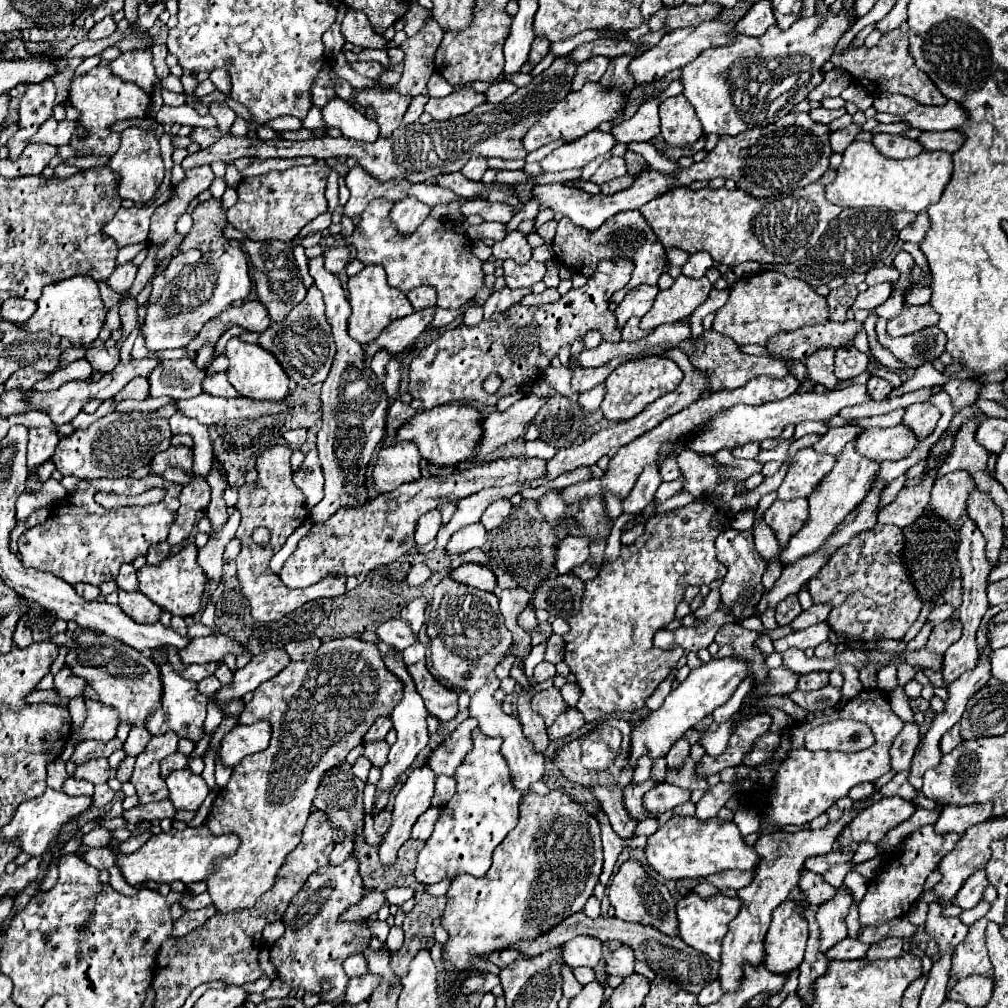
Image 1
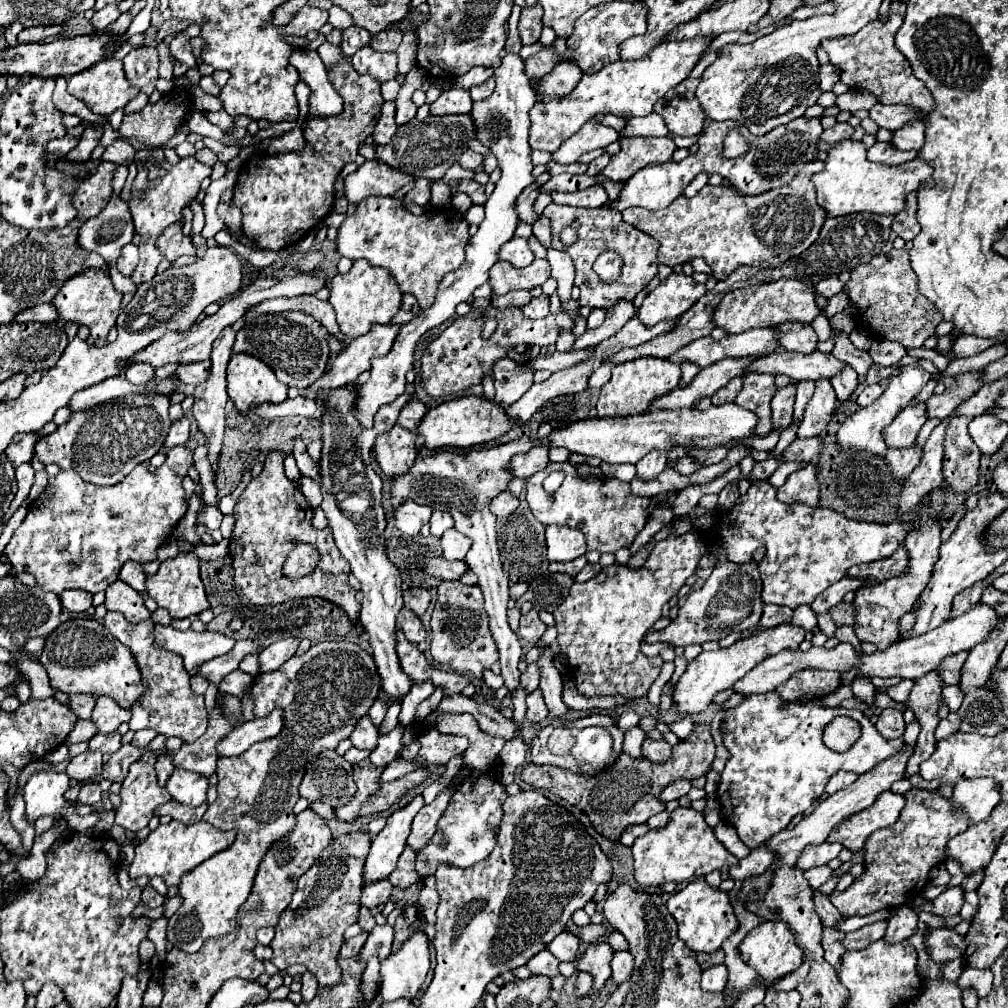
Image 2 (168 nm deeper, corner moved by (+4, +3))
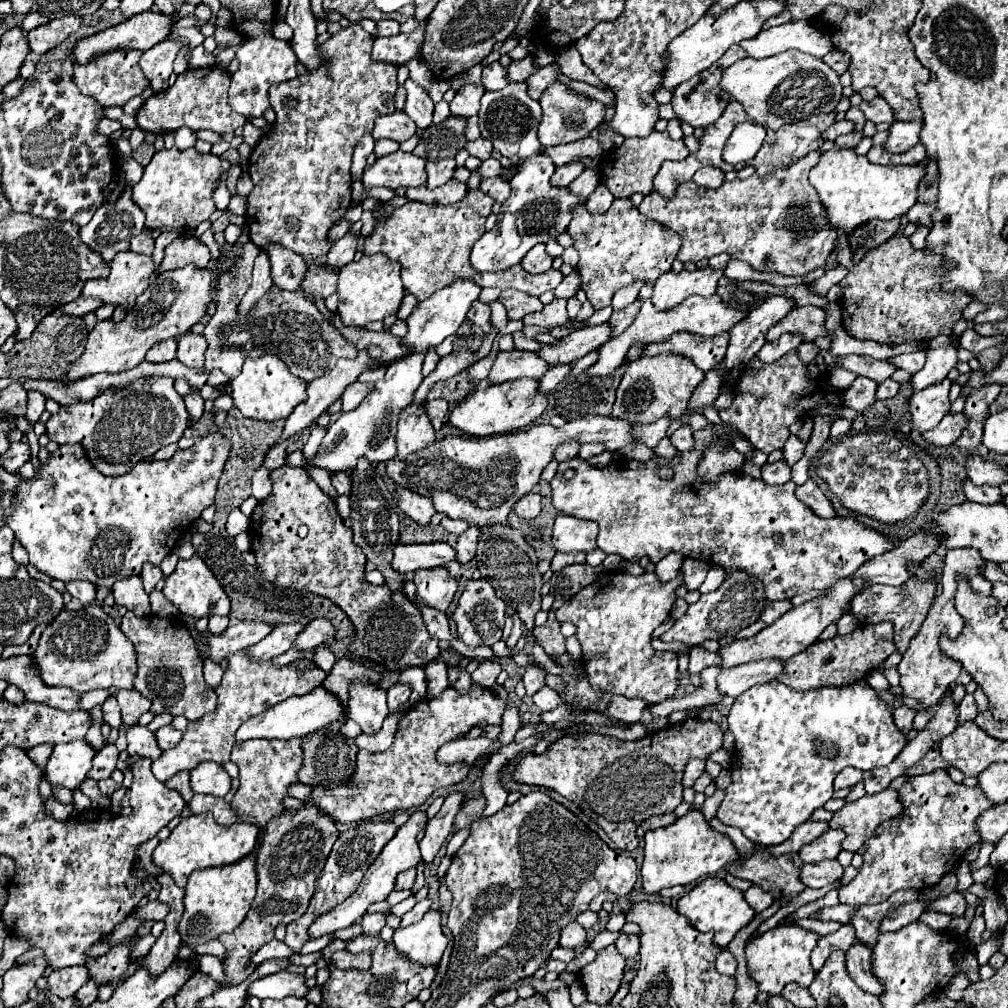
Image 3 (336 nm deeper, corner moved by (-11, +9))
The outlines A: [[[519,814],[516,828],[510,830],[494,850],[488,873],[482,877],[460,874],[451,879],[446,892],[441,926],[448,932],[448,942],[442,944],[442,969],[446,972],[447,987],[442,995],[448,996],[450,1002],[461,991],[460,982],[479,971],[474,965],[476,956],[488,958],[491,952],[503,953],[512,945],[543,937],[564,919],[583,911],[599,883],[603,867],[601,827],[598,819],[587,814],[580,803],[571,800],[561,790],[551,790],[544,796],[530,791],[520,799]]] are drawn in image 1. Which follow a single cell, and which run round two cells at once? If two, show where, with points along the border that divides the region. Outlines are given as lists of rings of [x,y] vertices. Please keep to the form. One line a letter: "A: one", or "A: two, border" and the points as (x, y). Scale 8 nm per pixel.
A: one

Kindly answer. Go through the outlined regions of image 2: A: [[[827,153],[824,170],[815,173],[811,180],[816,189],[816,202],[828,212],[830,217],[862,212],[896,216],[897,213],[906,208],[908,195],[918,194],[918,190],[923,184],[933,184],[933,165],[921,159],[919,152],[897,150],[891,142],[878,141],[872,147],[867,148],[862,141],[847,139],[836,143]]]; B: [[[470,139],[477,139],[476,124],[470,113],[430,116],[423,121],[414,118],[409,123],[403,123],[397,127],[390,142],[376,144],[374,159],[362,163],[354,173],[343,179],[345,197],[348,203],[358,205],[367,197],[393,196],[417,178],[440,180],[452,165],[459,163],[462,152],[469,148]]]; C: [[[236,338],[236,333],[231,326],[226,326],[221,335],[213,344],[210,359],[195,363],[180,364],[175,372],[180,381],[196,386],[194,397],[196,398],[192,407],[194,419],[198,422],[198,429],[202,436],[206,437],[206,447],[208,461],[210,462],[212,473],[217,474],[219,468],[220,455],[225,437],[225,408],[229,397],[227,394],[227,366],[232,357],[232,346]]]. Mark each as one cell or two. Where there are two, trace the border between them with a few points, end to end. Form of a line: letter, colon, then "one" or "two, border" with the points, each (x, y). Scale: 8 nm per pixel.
A: two, border (867, 148), (866, 155), (870, 160), (888, 165), (900, 164), (918, 157)
B: two, border (375, 158), (397, 170), (410, 174), (415, 179)
C: two, border (210, 359), (210, 373), (207, 379), (196, 386)

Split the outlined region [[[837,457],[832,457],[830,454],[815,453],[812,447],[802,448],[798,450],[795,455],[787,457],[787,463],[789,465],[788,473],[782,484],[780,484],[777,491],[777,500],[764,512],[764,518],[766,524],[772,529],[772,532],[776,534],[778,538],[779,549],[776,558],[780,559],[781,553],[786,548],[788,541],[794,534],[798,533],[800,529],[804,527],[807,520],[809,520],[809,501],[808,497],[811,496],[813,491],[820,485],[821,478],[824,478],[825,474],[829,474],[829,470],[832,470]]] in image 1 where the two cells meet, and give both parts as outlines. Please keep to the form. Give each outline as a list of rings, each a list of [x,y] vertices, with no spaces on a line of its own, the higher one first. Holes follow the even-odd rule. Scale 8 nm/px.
[[[812,447],[802,448],[795,455],[787,457],[788,473],[777,491],[780,500],[808,498],[820,485],[821,478],[829,474],[837,457],[815,453]]]
[[[806,498],[780,500],[775,502],[764,512],[763,520],[778,538],[779,549],[776,558],[786,548],[788,541],[798,533],[809,520],[809,501]]]

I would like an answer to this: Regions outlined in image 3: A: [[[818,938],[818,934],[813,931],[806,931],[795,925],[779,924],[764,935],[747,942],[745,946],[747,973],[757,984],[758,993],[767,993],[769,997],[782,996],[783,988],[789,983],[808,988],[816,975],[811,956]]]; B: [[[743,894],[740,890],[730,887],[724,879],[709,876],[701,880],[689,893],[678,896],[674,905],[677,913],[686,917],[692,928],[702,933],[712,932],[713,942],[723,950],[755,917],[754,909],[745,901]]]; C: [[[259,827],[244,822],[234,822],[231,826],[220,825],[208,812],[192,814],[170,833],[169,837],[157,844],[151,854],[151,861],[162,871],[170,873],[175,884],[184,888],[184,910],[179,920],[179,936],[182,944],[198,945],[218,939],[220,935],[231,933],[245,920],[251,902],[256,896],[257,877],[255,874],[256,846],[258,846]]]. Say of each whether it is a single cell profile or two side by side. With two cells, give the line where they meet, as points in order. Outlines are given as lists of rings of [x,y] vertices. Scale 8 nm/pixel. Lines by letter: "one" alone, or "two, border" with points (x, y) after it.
A: one
B: one
C: two, border (254, 852), (240, 860), (236, 860), (232, 864), (196, 869), (187, 878), (184, 888)

